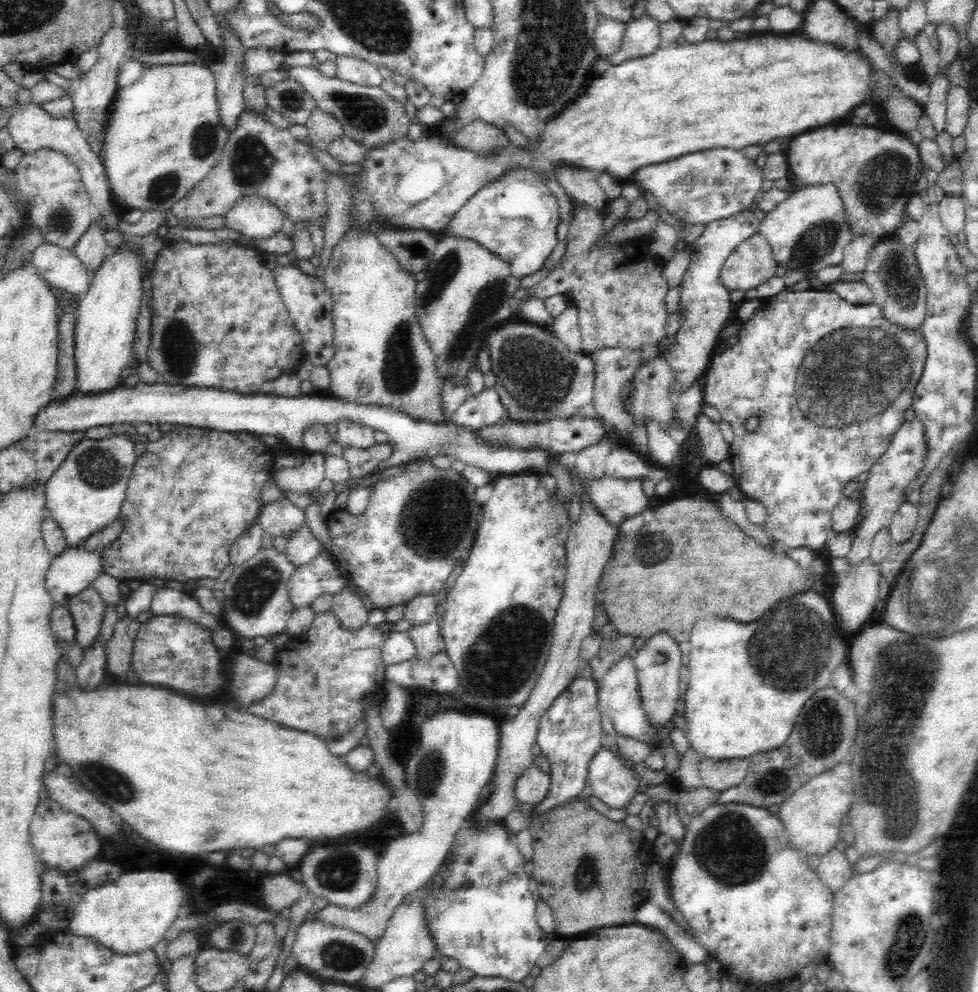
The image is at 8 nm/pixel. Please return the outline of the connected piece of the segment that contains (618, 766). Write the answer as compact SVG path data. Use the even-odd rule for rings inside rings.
M602 747L590 762L587 782L593 796L609 808L627 808L638 794L640 781L620 763L619 755Z

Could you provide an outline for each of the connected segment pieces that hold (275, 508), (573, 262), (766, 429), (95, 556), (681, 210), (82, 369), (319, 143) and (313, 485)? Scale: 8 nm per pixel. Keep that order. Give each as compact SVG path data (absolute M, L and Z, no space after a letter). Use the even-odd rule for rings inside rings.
M284 496L280 500L263 504L257 518L263 532L273 538L284 536L286 539L304 524L304 520L304 511Z
M574 202L565 253L559 262L552 266L546 278L536 284L533 289L534 297L544 300L562 294L569 301L569 305L578 309L583 354L606 348L628 348L640 352L647 345L658 346L667 337L665 329L669 313L665 299L669 287L665 276L662 275L664 260L651 252L647 242L648 236L624 243L609 242L598 247L596 242L607 234L602 230L605 211L600 212L586 203Z
M787 288L775 296L762 299L761 306L754 316L742 322L738 336L739 339L734 346L730 346L722 354L712 357L705 376L702 378L706 405L714 406L734 431L732 444L729 444L728 459L734 464L733 477L736 482L736 491L742 492L748 498L754 498L766 506L768 516L766 516L763 528L770 538L786 544L788 548L801 549L804 546L804 548L808 547L812 550L822 549L828 540L829 532L833 530L831 514L844 497L842 490L846 488L848 482L856 481L862 472L867 472L871 466L874 466L874 462L878 462L878 458L886 452L894 432L897 432L905 422L904 412L912 406L916 384L922 378L927 354L926 341L922 334L888 321L882 308L874 302L850 304L833 291L809 289L802 290L802 292L788 292ZM750 416L756 416L760 421L760 425L752 432L744 428Z
M68 546L56 556L45 576L45 590L56 605L67 606L70 598L88 588L101 573L102 550L88 552L82 546Z
M718 148L718 150L702 150L684 154L666 162L650 164L639 168L629 179L634 182L644 195L646 190L652 192L659 204L666 208L670 214L682 219L687 225L708 224L741 213L748 209L756 200L756 194L762 190L762 170L758 169L754 160L746 158L740 150Z
M130 247L110 250L92 274L88 291L78 306L75 325L76 378L80 393L102 394L123 384L122 369L131 360L143 299L140 258L142 253Z
M317 106L310 112L305 122L309 142L320 150L328 152L328 144L342 138L344 131L338 119L322 112Z
M324 452L304 453L302 462L292 468L274 469L273 477L276 486L283 492L291 490L298 494L308 495L326 483Z

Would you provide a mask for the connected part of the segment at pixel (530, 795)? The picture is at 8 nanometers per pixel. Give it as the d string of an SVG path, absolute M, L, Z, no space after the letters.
M532 764L515 784L515 798L519 803L536 806L548 795L551 786L550 774Z

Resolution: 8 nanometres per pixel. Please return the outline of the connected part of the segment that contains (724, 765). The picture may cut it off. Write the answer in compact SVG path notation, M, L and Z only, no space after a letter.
M702 758L699 774L704 787L722 791L740 784L746 779L750 764L747 759L734 758L715 762Z

